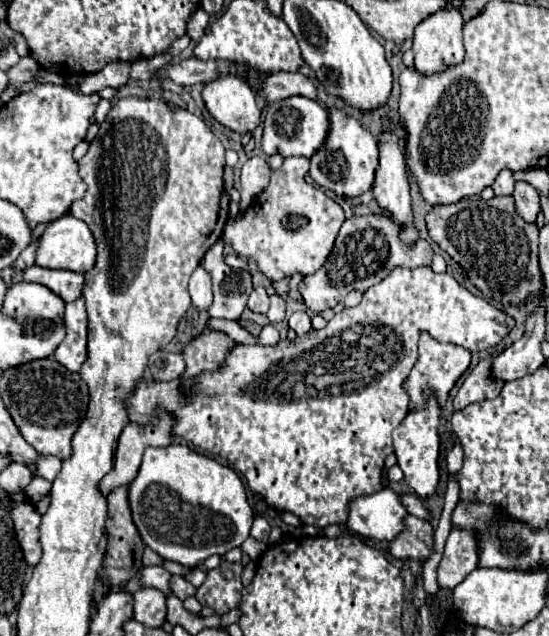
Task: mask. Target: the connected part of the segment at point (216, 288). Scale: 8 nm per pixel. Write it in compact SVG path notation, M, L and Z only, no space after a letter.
M213 245L201 265L213 277L213 305L209 313L213 319L231 319L237 321L247 307L247 299L251 293L251 273L231 269L223 261L223 245Z

